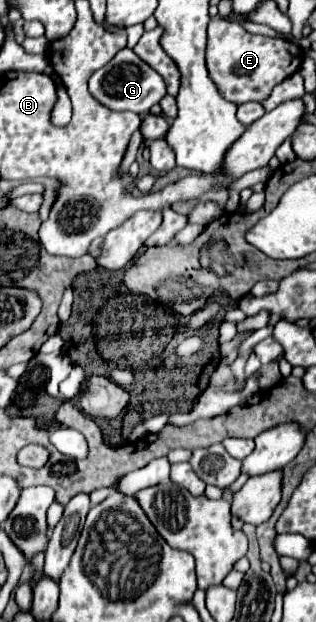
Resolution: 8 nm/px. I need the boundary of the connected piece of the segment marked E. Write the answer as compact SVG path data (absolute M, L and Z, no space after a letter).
M211 19L209 23L207 69L223 97L227 97L233 103L265 101L277 83L281 83L299 69L299 53L299 47L291 41L253 35L245 31L239 23L229 23L223 19Z

